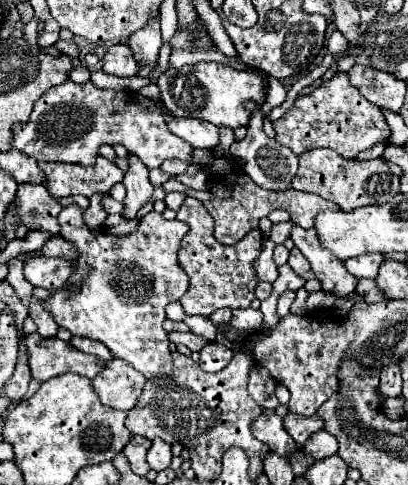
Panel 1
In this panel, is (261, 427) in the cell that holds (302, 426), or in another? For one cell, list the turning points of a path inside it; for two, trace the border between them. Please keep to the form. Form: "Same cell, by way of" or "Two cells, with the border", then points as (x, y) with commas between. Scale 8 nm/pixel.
Two cells, with the border (283, 418), (284, 427), (286, 428), (286, 431), (288, 431), (288, 433), (292, 436), (292, 439), (297, 443), (299, 450)

